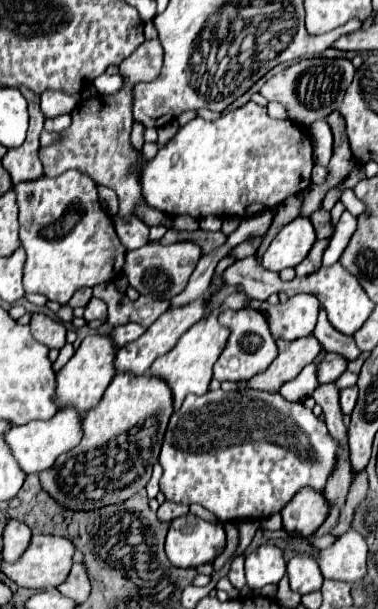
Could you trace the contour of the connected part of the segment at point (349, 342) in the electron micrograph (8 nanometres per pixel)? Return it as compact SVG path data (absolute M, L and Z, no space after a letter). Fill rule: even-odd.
M319 306L319 318L317 318L317 326L315 326L315 338L321 342L323 350L341 354L347 360L355 360L361 354L361 350L355 346L353 338L347 338L345 334L339 334L331 326L331 322L327 322L327 312L323 310L323 306Z

